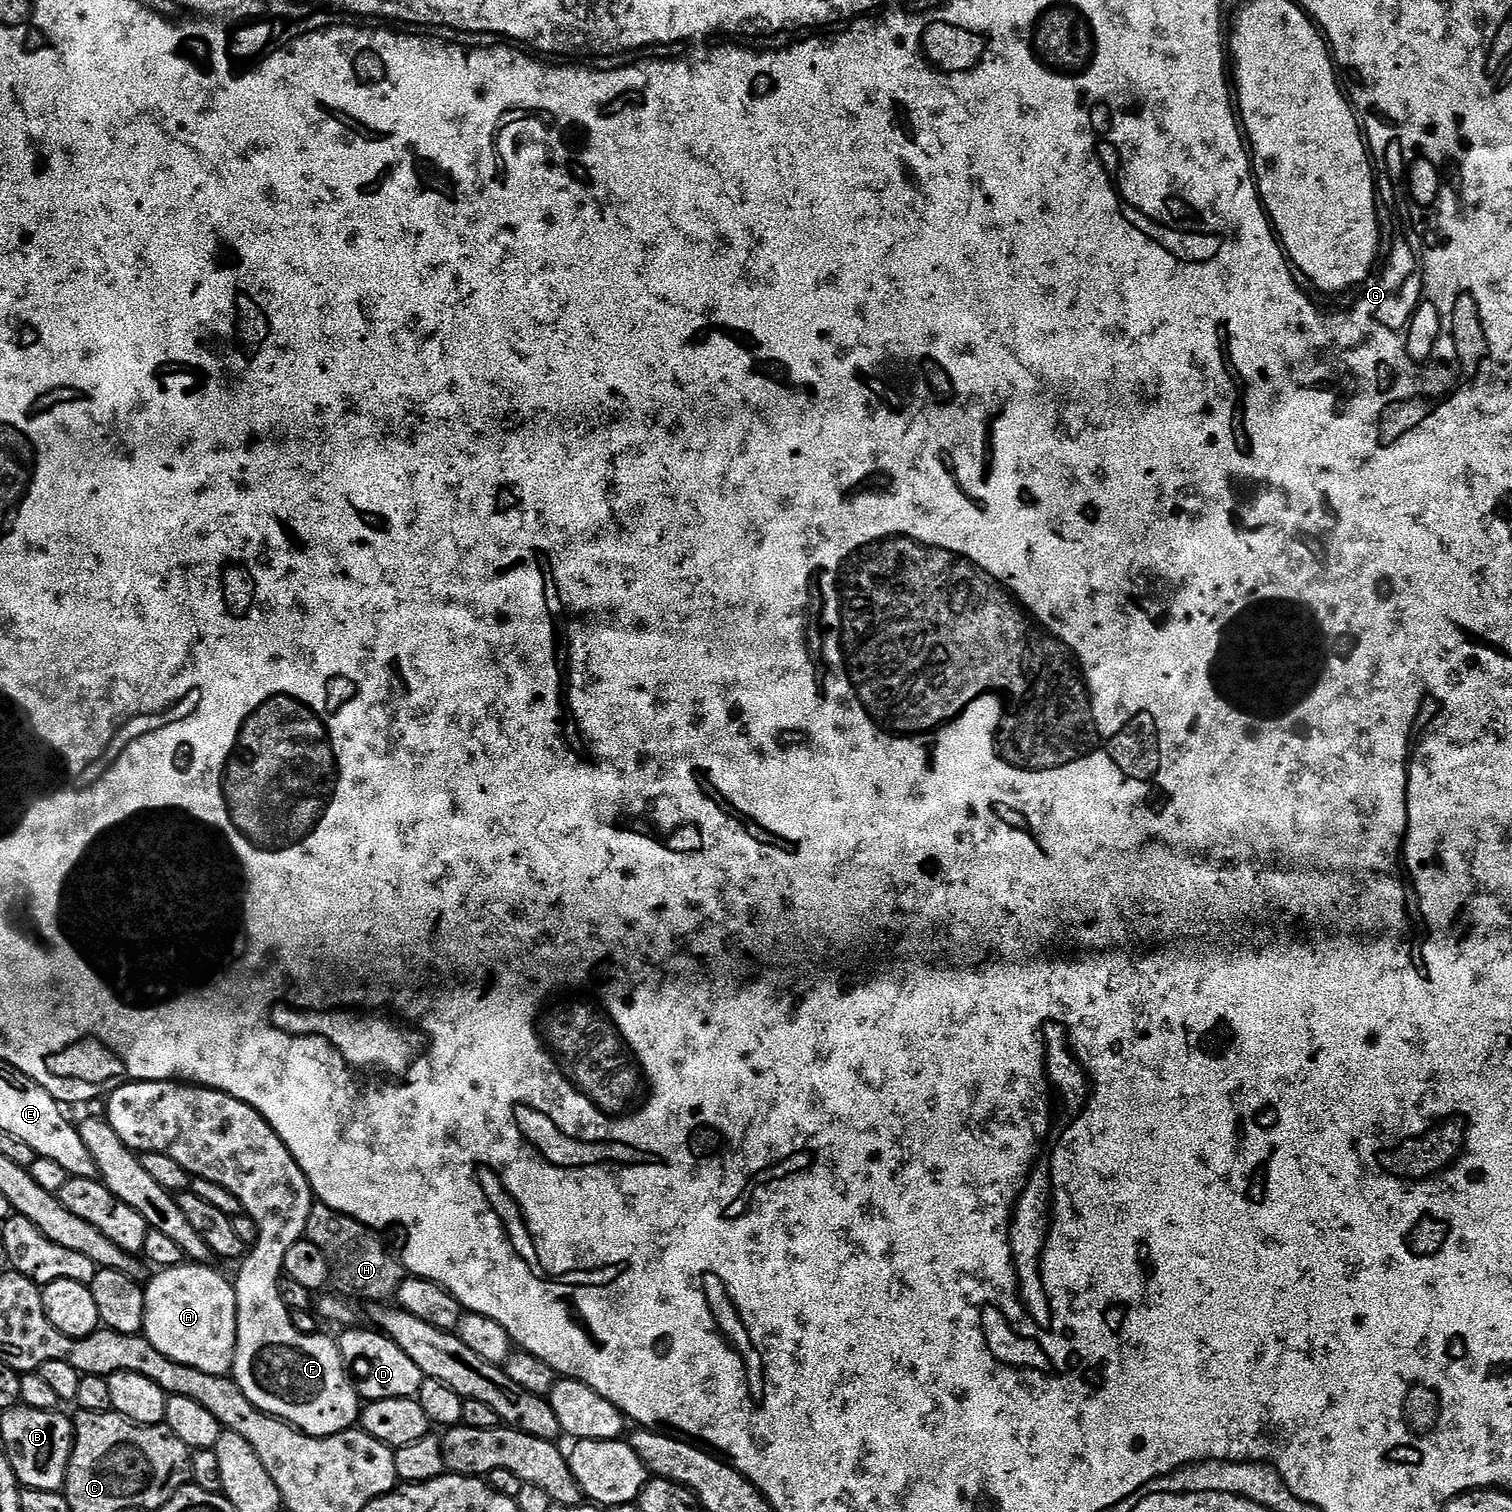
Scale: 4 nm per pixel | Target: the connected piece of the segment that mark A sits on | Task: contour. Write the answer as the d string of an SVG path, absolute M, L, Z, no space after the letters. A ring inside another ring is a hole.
M185 1262L176 1268L157 1271L144 1288L144 1330L142 1335L158 1350L179 1364L206 1374L228 1376L236 1357L236 1289L233 1281L204 1262Z

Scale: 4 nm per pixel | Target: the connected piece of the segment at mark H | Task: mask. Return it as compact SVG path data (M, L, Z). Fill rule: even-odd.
M319 1202L312 1205L306 1239L314 1242L322 1254L326 1254L332 1275L331 1287L345 1298L363 1302L388 1302L395 1297L400 1283L406 1279L403 1263L388 1253L380 1236L383 1235L377 1229L368 1228L362 1222L334 1211L330 1206Z

